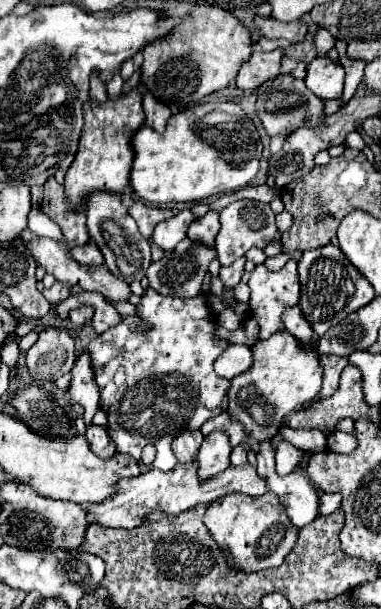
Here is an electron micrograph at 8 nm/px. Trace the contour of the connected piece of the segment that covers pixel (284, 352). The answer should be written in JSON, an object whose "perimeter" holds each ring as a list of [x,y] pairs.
{"perimeter":[[[289,331],[275,333],[251,349],[255,357],[253,369],[231,381],[227,411],[237,417],[253,437],[273,437],[287,413],[319,395],[323,367],[315,347],[305,349]]]}

